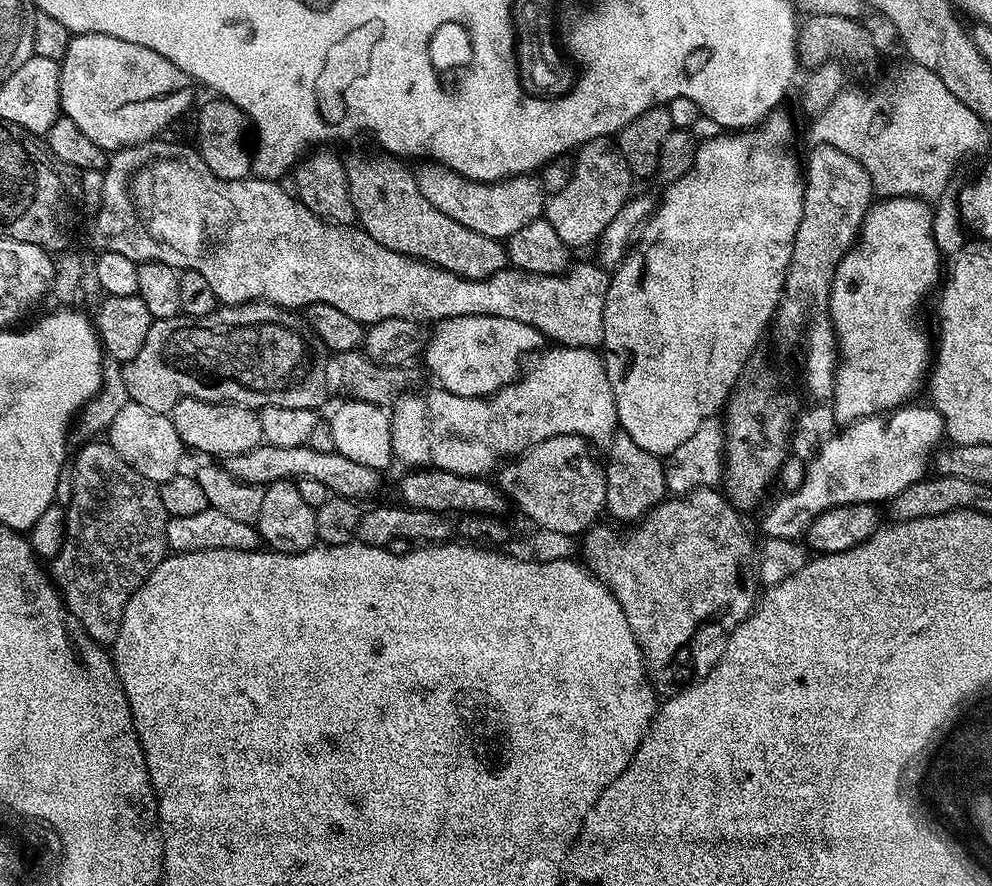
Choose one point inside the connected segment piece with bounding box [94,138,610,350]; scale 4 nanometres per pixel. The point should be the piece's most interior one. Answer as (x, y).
(253, 242)

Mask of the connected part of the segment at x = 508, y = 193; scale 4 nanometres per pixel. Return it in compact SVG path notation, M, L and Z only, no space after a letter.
M435 162L421 163L414 175L418 182L418 190L434 210L442 210L446 218L454 218L454 222L462 222L466 230L474 230L474 234L486 234L486 238L504 242L508 237L518 234L522 226L530 226L530 222L544 216L546 191L535 179L535 175L509 176L506 180L495 180L492 184L483 184L477 180L467 180L456 172L451 172L445 164Z

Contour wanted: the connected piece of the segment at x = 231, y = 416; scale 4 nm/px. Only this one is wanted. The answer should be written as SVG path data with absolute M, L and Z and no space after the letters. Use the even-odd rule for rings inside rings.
M186 398L172 407L170 415L185 449L205 452L208 458L246 454L246 450L254 450L264 439L259 415L253 409L237 404L215 404L198 398Z

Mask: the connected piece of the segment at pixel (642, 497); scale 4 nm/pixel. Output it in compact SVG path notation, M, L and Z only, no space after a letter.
M623 430L617 431L611 444L606 449L608 462L603 465L606 484L606 498L604 507L607 515L616 520L639 522L651 508L655 508L665 499L668 487L664 477L664 460L650 454L630 438Z

